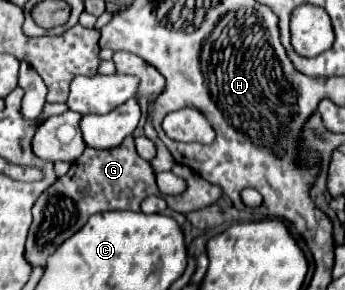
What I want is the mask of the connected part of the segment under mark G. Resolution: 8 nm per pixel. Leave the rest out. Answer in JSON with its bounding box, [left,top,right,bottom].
[26,136,162,266]

